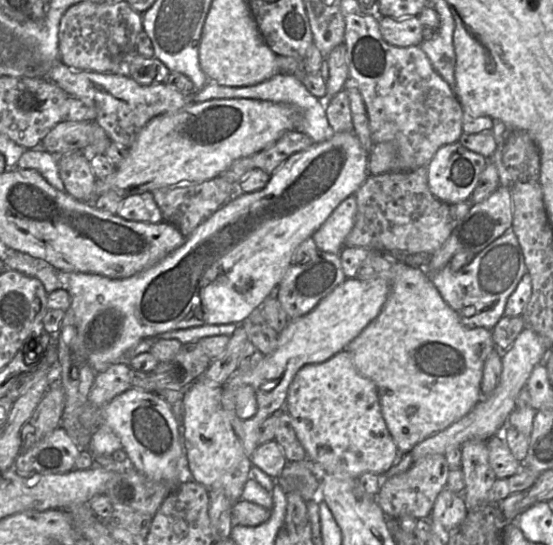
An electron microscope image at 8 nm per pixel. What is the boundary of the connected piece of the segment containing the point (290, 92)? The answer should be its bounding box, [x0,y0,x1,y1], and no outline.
[193,73,335,143]

